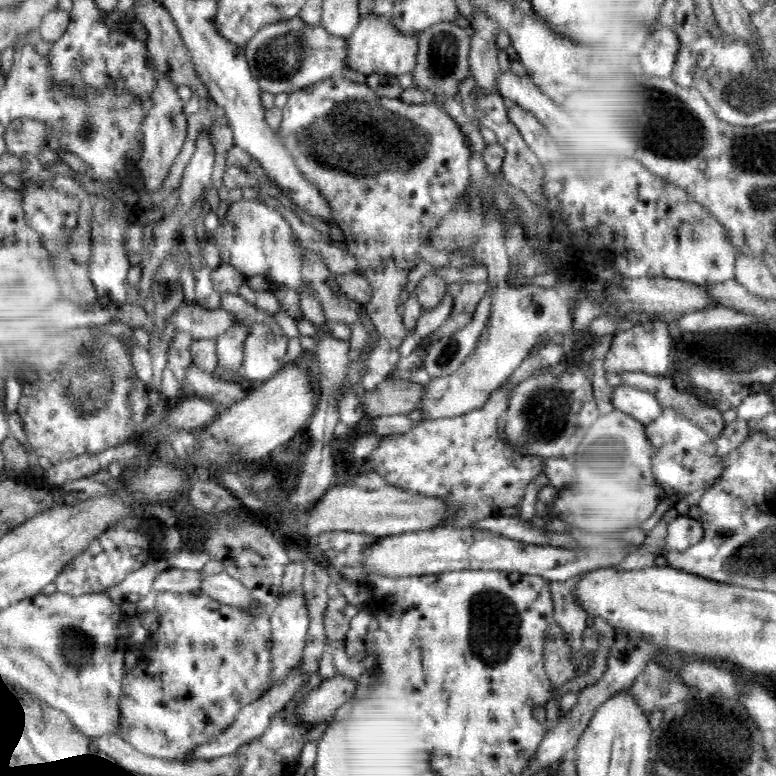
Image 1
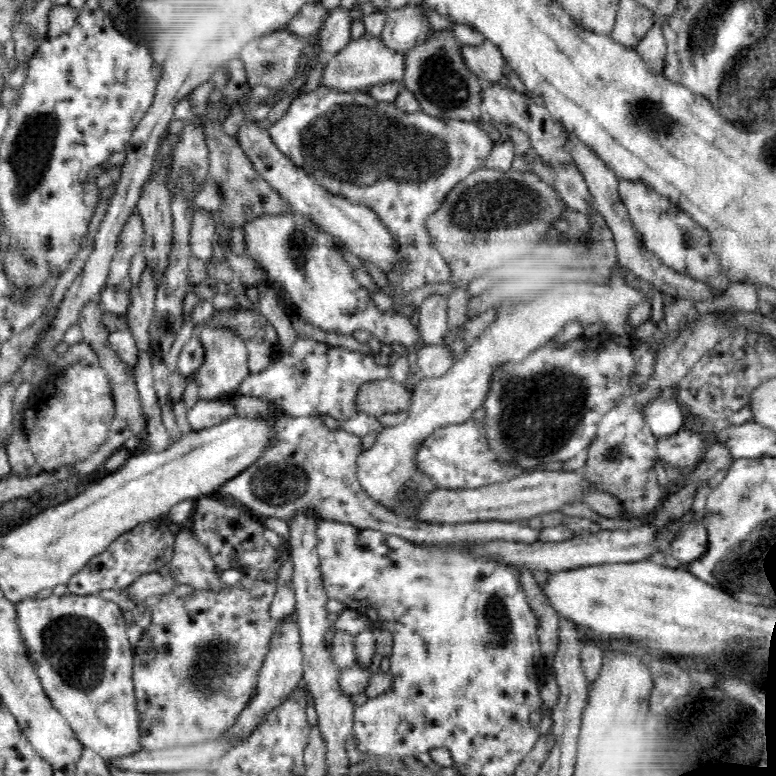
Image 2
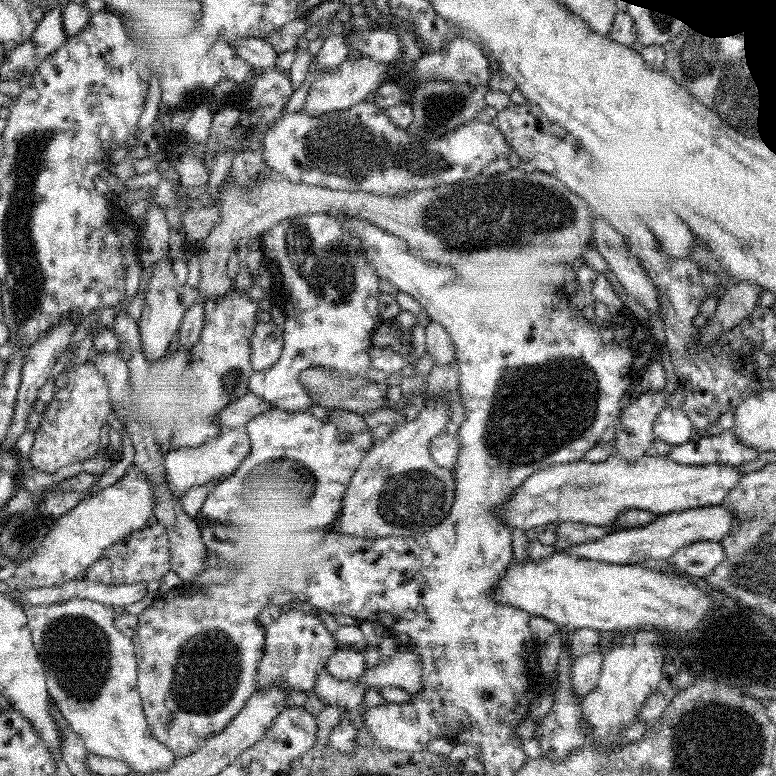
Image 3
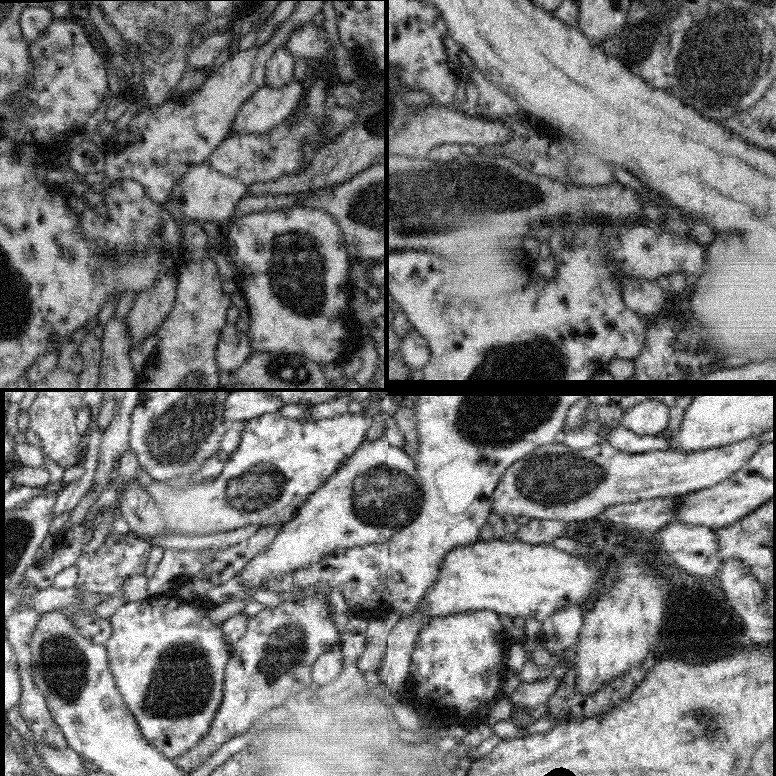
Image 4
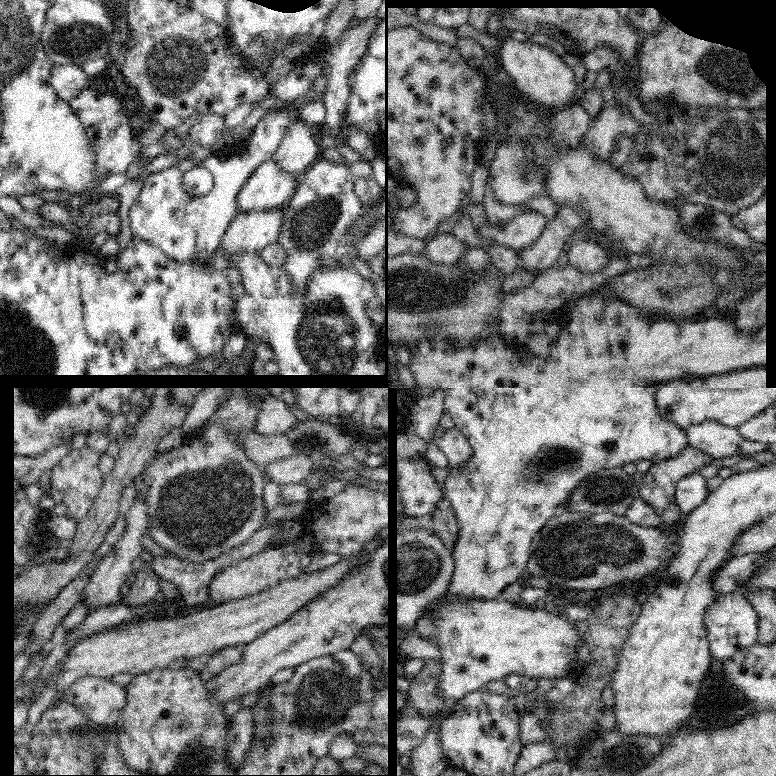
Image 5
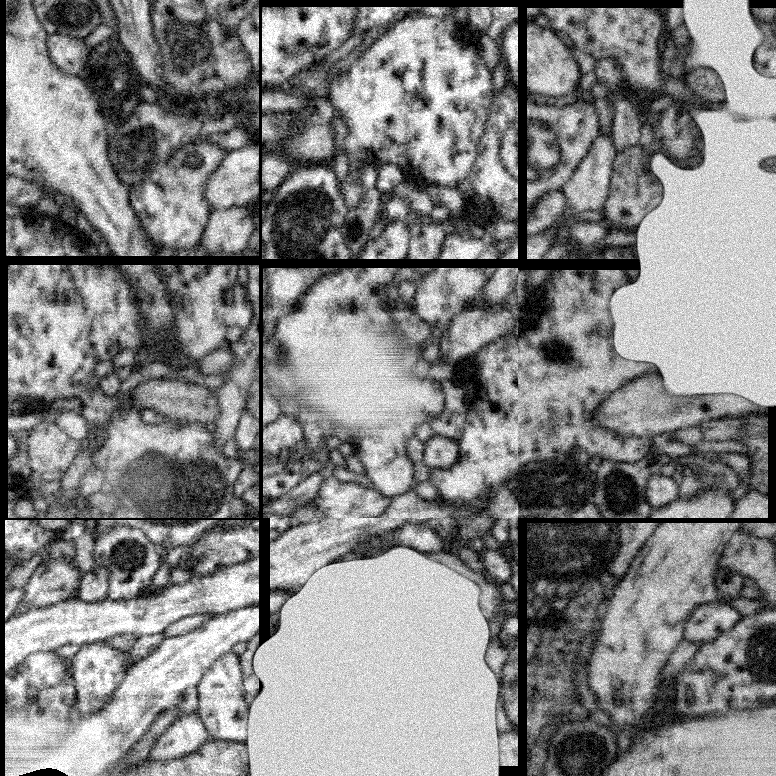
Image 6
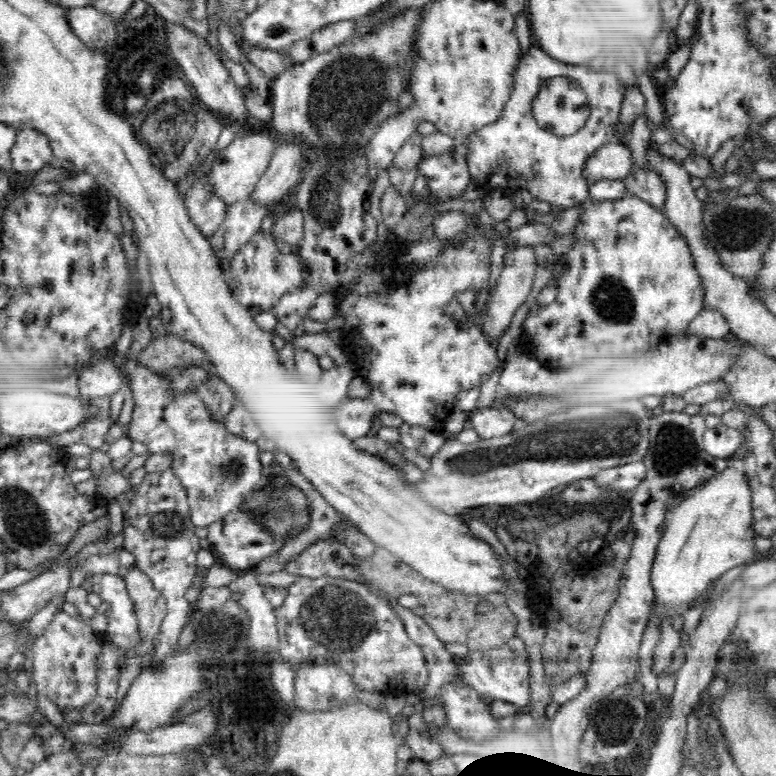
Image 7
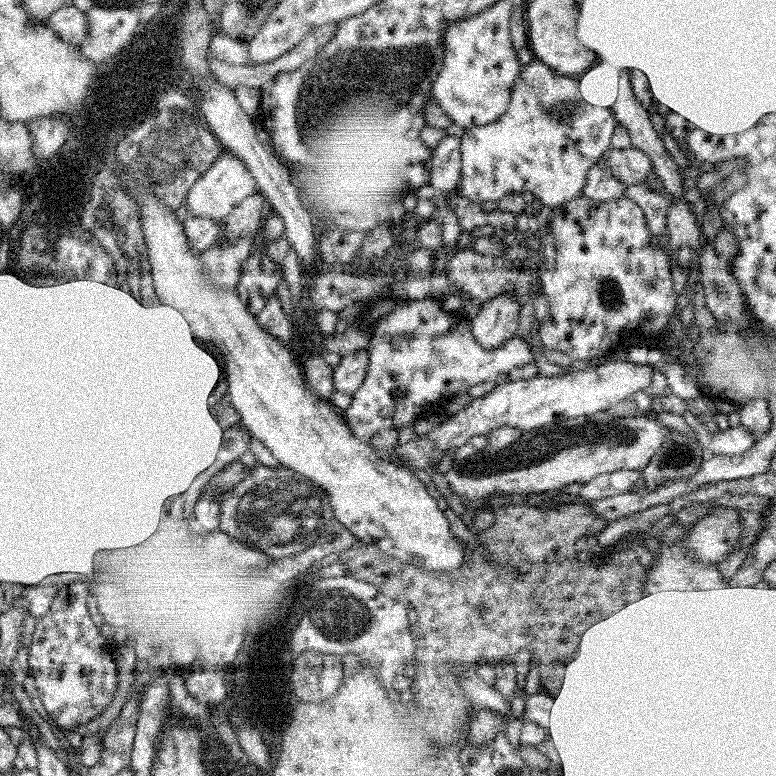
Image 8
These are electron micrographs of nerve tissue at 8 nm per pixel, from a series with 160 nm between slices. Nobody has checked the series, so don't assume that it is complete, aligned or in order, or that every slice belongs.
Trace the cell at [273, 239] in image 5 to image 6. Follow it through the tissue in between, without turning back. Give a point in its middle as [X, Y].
[229, 231]

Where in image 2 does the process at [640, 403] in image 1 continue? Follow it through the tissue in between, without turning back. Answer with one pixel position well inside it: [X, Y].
[665, 418]

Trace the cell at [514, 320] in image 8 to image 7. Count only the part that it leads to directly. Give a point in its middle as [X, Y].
[511, 291]

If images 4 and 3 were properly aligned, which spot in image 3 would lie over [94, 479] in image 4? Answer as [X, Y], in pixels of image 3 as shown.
[119, 475]

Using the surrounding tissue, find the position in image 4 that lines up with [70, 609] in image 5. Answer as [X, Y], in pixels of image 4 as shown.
[46, 545]

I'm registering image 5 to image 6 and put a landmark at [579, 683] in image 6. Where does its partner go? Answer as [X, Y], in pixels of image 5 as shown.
[612, 695]

